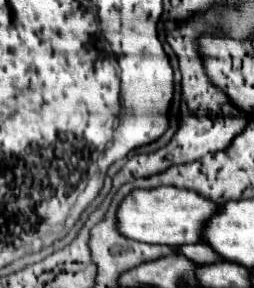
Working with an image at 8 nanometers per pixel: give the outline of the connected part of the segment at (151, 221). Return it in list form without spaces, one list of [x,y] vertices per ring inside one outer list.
[[[162,186],[152,190],[130,190],[116,212],[116,230],[130,240],[146,242],[146,244],[166,244],[166,246],[182,246],[200,242],[200,226],[204,226],[206,216],[212,216],[216,204],[202,198],[192,190],[182,190],[174,186]]]

